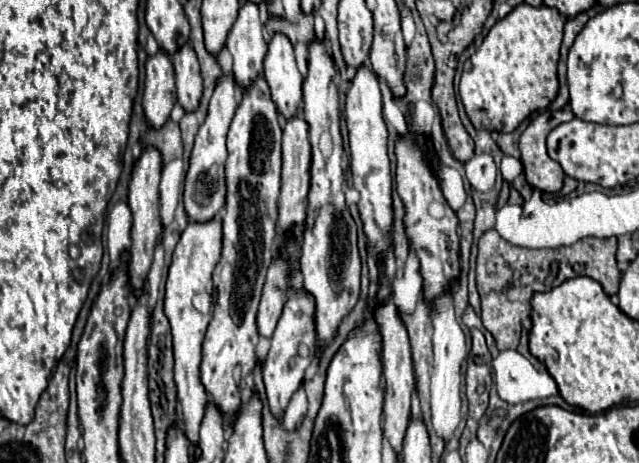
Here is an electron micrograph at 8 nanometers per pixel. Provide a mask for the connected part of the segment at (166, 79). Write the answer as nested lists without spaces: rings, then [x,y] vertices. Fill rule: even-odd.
[[[165,50],[149,56],[145,62],[145,90],[143,110],[153,128],[161,128],[171,114],[175,100],[175,76],[173,64]]]

